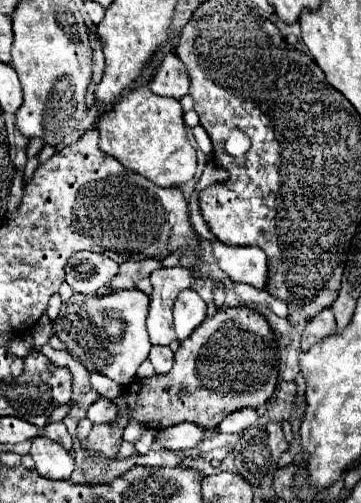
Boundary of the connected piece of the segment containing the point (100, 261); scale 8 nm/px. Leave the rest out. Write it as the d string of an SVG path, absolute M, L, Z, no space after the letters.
M77 253L69 259L65 267L65 281L73 287L75 293L97 293L109 279L119 271L119 265L113 263L107 255L101 253Z

